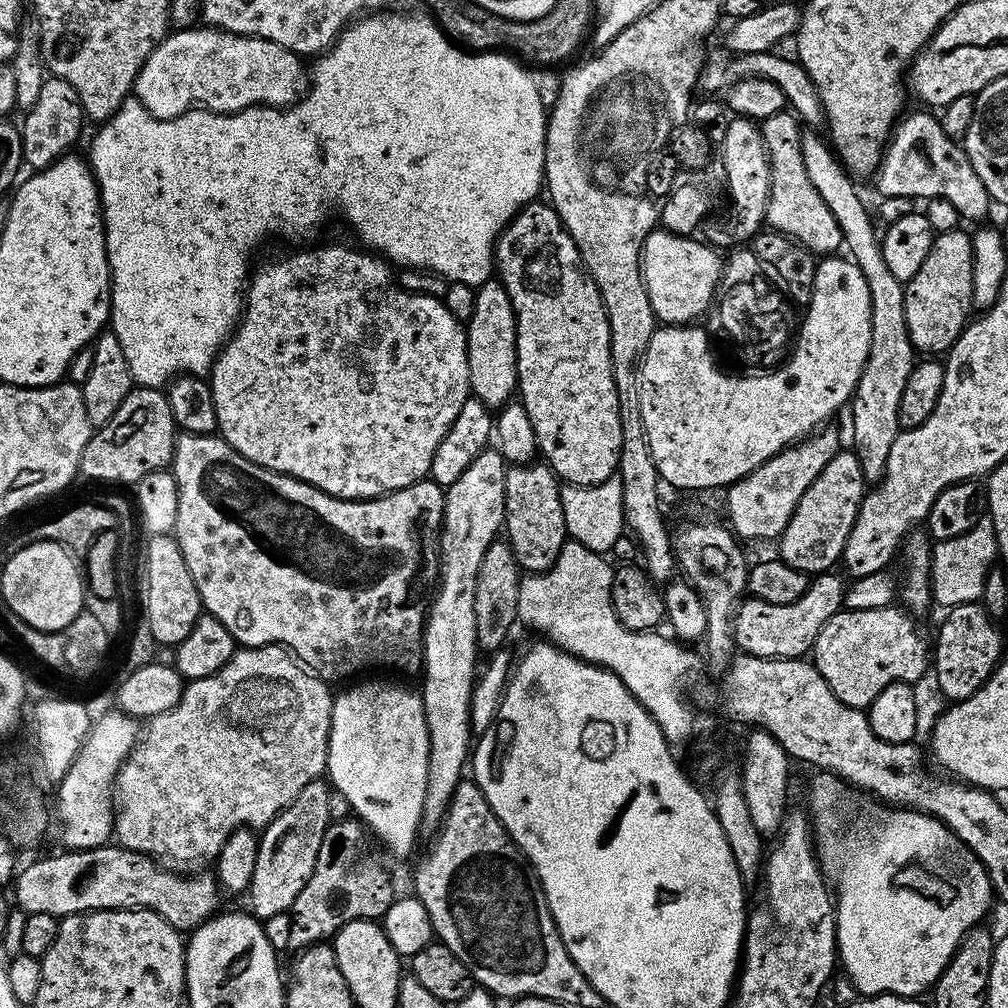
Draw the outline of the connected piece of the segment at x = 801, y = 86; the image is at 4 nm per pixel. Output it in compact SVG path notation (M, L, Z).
M775 51L755 52L754 54L741 52L736 55L723 55L716 56L713 60L712 57L705 59L704 67L700 69L700 82L698 85L701 93L704 91L724 94L727 93L728 87L736 83L737 80L745 80L746 77L753 76L759 80L774 82L774 86L778 86L778 90L782 90L784 99L790 105L791 111L805 125L820 126L825 123L824 107L820 104L818 90L814 86L814 82L806 74L806 70L795 59L789 58L787 60L784 56L776 56Z

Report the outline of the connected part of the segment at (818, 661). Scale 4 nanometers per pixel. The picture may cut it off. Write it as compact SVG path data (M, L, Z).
M889 606L887 608L849 608L833 614L831 618L818 630L818 638L812 643L810 653L811 663L816 665L818 674L826 678L826 686L834 690L838 702L846 702L846 706L854 706L861 710L867 710L894 682L915 685L916 679L930 668L930 644L924 641L920 628L912 620L903 607Z

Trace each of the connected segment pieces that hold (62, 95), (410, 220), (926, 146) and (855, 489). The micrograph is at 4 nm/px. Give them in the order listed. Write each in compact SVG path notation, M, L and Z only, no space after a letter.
M57 76L45 79L38 100L31 109L23 113L22 118L24 118L24 124L22 123L20 128L22 160L27 167L29 164L29 169L32 170L48 168L69 150L75 149L72 147L80 136L80 127L86 124L78 90L74 90L70 82Z
M381 10L349 24L335 44L313 63L317 64L313 68L311 65L306 94L287 108L257 106L241 112L209 112L207 108L195 107L173 120L159 120L144 109L140 100L129 98L109 120L99 125L100 133L92 140L90 167L100 188L108 270L112 274L110 330L118 342L122 342L122 354L126 354L130 374L139 387L163 389L181 374L204 376L211 373L216 354L232 335L244 307L252 251L267 236L306 239L311 232L319 230L320 223L335 208L356 231L357 238L361 240L359 243L365 249L383 256L393 265L401 264L401 269L432 272L453 284L479 286L493 279L496 237L525 204L533 203L539 192L541 195L544 188L546 100L544 104L531 74L527 72L529 69L519 59L499 50L475 54L461 50L431 15L423 15L403 16L400 10Z
M909 111L892 129L892 135L880 158L880 167L874 173L879 195L911 196L924 202L946 198L946 202L958 210L961 221L987 221L984 219L988 216L990 197L982 186L982 178L978 178L974 171L970 158L963 147L951 140L946 130L942 130L939 119L931 111L920 111L924 112Z
M852 450L837 452L830 462L826 462L822 474L810 482L806 494L798 498L798 506L794 506L794 514L790 514L790 522L786 522L786 530L778 537L779 559L794 566L794 570L809 574L829 571L832 563L835 560L837 563L844 555L846 538L850 538L850 530L854 530L865 495L866 483L859 458Z

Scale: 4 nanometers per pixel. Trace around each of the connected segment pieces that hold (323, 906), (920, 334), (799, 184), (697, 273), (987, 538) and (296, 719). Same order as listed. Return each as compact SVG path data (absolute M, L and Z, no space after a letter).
M333 819L326 834L322 834L314 874L310 874L310 882L302 886L302 894L298 894L292 903L289 949L303 950L312 944L331 941L338 929L351 920L383 917L386 909L392 905L394 893L388 868L380 861L379 851L381 849L359 819Z
M958 227L949 232L935 233L930 254L926 254L918 274L914 274L914 278L904 284L906 330L909 331L909 340L917 353L947 353L973 315L972 237L964 231L963 227Z
M791 111L770 114L770 118L759 121L760 137L768 151L770 166L770 190L764 211L764 224L773 232L790 236L814 254L836 254L841 251L844 235L830 214L830 206L822 202L822 194L814 190L810 177L806 175L806 162L802 162L802 124Z
M654 230L644 240L640 263L646 294L650 294L650 306L657 321L665 325L691 325L699 321L696 319L708 307L713 307L721 282L722 256L703 239L696 239L692 236L678 236L667 230Z
M991 519L980 520L970 531L958 538L938 540L932 544L932 598L944 610L959 604L974 604L980 600L982 586L986 586L988 573L997 563L996 535Z
M267 644L261 648L237 647L236 653L230 658L230 662L226 662L226 666L222 666L222 670L218 670L206 678L187 681L184 693L180 695L178 703L166 714L151 717L145 723L148 724L145 728L143 725L136 745L124 760L120 772L116 776L114 804L118 811L114 816L114 836L119 847L159 858L172 866L200 864L203 860L215 861L222 846L230 838L230 834L237 832L239 828L263 830L280 811L286 806L290 806L290 802L294 802L294 798L298 798L298 794L302 794L302 786L319 780L325 775L328 766L328 735L332 729L332 702L334 699L334 692L328 688L331 687L325 681L309 672L288 649L281 648L278 644Z

